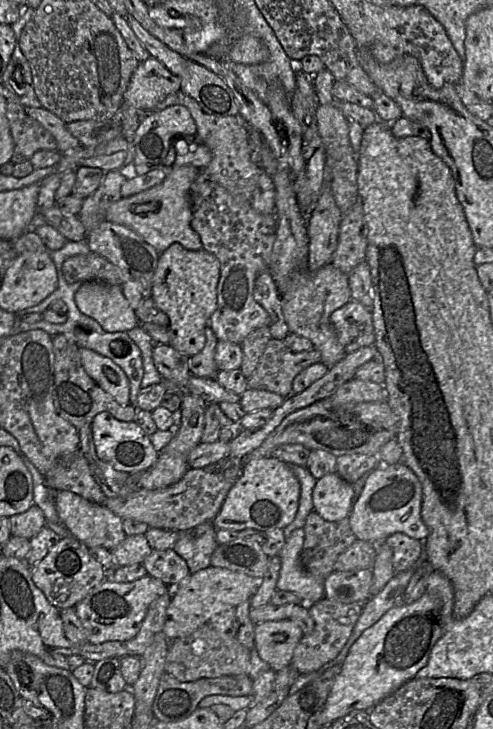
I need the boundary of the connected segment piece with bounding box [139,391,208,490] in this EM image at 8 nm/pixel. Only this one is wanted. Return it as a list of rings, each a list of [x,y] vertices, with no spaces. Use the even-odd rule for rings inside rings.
[[[189,391],[182,392],[182,402],[179,408],[180,421],[172,441],[160,452],[155,464],[144,473],[139,474],[139,486],[148,490],[158,490],[169,487],[182,479],[190,469],[187,458],[190,451],[201,443],[205,426],[205,413],[208,402]]]

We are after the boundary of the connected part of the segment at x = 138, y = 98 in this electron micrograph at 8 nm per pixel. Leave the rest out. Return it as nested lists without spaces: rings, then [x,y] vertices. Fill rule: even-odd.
[[[150,57],[140,62],[124,93],[123,104],[153,110],[167,96],[181,90],[182,79],[162,62]]]

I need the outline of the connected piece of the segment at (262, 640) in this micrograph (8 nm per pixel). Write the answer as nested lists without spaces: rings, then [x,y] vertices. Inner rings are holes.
[[[267,621],[255,625],[254,648],[270,669],[280,671],[290,666],[294,650],[304,636],[293,621]]]

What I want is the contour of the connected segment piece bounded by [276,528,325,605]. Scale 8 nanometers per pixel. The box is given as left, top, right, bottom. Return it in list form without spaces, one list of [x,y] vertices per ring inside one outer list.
[[[299,528],[292,532],[279,553],[281,569],[276,589],[299,595],[302,603],[311,605],[325,598],[324,579],[304,570],[300,562],[305,532]]]

